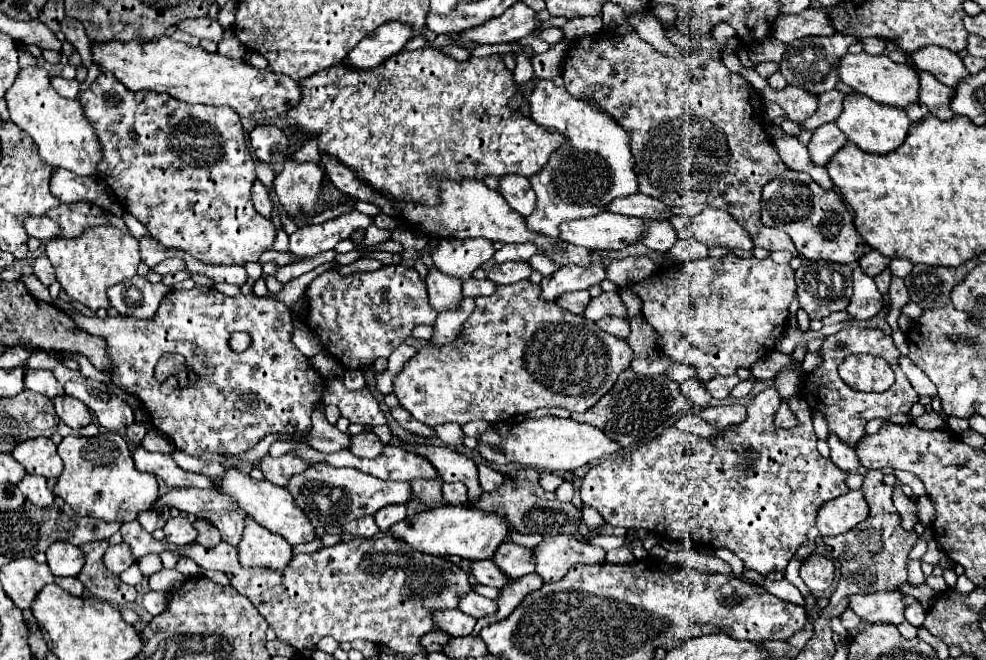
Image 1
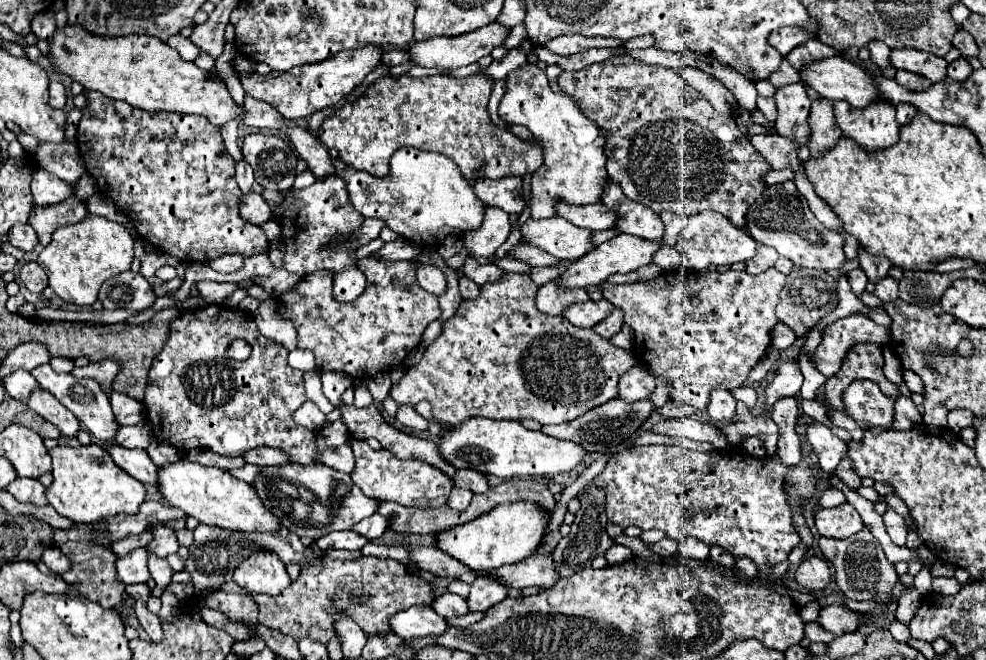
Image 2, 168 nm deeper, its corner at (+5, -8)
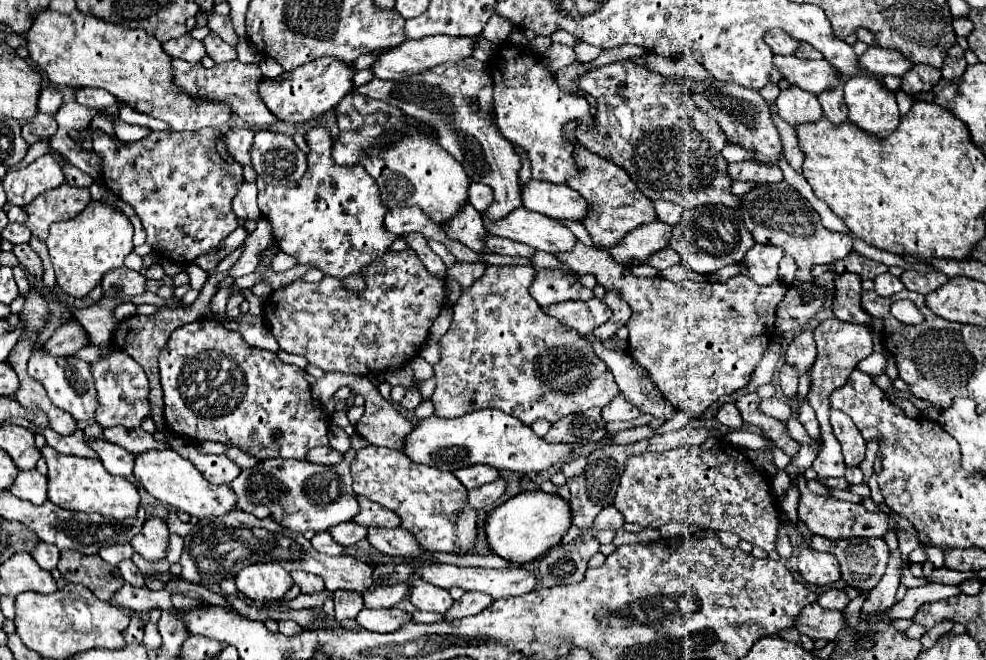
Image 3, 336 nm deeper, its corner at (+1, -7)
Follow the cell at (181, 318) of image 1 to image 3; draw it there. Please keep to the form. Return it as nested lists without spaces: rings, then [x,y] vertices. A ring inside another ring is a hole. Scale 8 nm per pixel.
[[[202,318],[196,322],[190,322],[178,330],[172,332],[170,340],[166,342],[166,348],[162,348],[160,356],[160,382],[162,382],[162,390],[164,390],[164,416],[166,416],[166,426],[180,438],[184,438],[186,442],[202,442],[202,440],[212,440],[212,442],[220,442],[220,444],[230,444],[236,446],[244,452],[248,452],[250,456],[258,458],[258,460],[266,460],[266,458],[296,458],[296,460],[304,460],[306,458],[306,450],[316,448],[316,446],[326,446],[328,444],[328,428],[330,428],[330,418],[326,414],[326,410],[320,406],[320,402],[314,402],[314,398],[310,396],[310,384],[306,382],[306,372],[298,366],[292,364],[284,364],[276,354],[250,346],[244,342],[240,332],[230,332],[226,330],[220,322],[216,322],[214,318]],[[280,430],[282,438],[274,438],[274,432]]]

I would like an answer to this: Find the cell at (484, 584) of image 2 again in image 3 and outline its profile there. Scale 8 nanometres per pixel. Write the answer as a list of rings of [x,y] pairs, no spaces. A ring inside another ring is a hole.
[[[464,592],[464,596],[460,600],[456,600],[446,614],[442,614],[442,618],[444,620],[456,620],[456,618],[474,616],[474,614],[486,610],[490,604],[492,604],[492,598],[488,594],[482,594],[482,592]]]

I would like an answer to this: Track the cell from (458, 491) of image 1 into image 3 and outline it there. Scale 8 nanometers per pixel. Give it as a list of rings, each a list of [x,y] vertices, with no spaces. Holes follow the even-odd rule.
[[[498,478],[496,482],[490,482],[490,484],[484,484],[484,486],[476,488],[476,490],[470,490],[468,492],[468,500],[478,510],[480,508],[488,508],[504,494],[504,490],[506,490],[506,482],[502,478]]]

